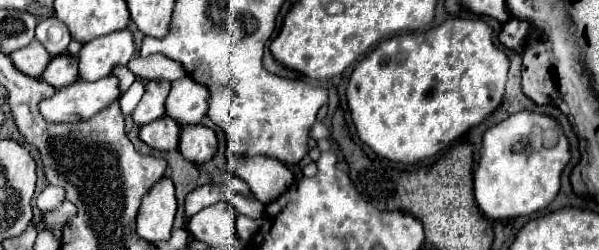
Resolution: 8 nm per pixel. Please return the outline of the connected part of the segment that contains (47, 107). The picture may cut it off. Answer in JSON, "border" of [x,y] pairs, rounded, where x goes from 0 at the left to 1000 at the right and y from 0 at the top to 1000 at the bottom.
{"border":[[[179,300],[165,324],[129,324],[98,356],[85,396],[68,404],[65,444],[85,492],[132,492],[159,468],[172,428],[182,428],[202,388],[199,316]]]}

